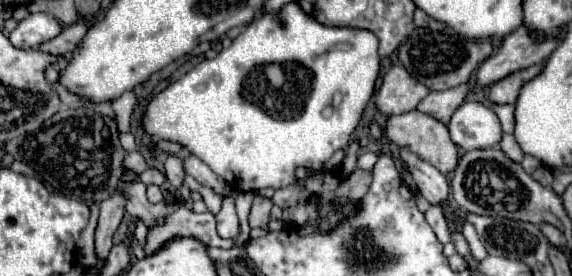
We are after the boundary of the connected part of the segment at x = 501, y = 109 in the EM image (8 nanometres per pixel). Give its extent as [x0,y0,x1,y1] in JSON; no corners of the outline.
[491,104,515,134]

